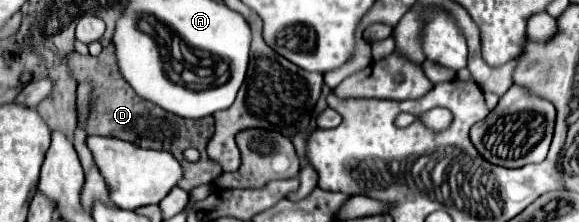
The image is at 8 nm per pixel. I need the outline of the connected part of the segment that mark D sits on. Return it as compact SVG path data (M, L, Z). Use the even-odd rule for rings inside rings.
M108 45L102 49L98 57L92 55L78 55L76 51L68 55L68 69L70 75L78 83L88 83L92 87L90 95L90 113L86 117L84 129L88 135L106 135L106 137L120 137L122 141L130 141L138 147L144 149L158 149L158 151L170 151L180 165L184 165L184 175L178 183L180 189L192 191L198 185L212 183L216 175L222 173L220 165L214 165L214 161L208 159L206 155L206 145L214 133L214 119L212 117L202 117L202 119L184 119L176 117L174 113L168 113L160 109L158 105L144 101L134 93L134 89L120 77L120 71L116 69L116 59L114 59L114 45ZM186 147L196 147L200 151L200 161L198 163L188 163L182 157L182 151Z

